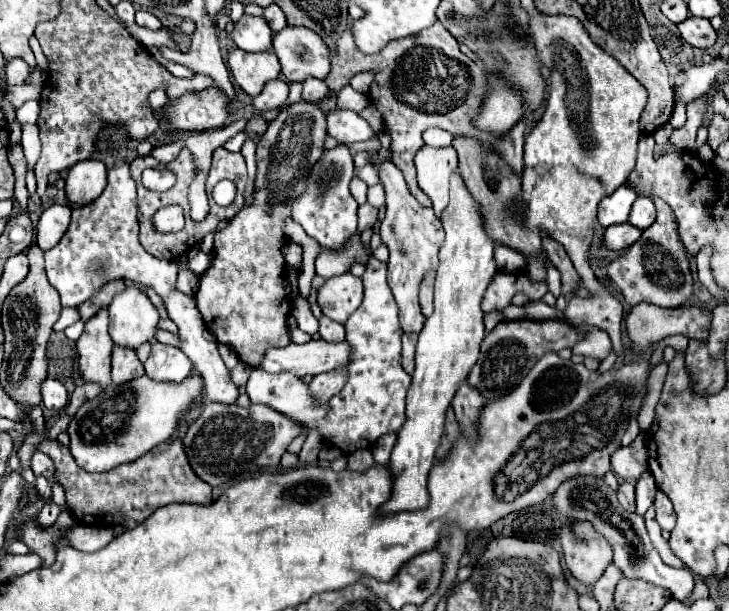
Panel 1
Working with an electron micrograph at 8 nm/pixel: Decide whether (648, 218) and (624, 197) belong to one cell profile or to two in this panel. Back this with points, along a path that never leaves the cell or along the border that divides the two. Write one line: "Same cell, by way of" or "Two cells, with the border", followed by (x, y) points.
Two cells, with the border (628, 222), (632, 205), (634, 204), (636, 197), (639, 197), (639, 194)

